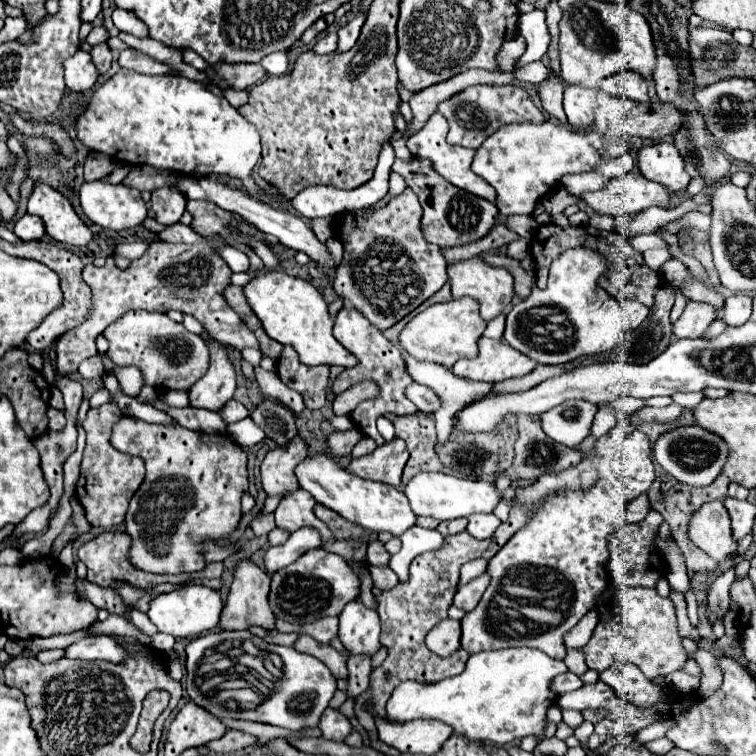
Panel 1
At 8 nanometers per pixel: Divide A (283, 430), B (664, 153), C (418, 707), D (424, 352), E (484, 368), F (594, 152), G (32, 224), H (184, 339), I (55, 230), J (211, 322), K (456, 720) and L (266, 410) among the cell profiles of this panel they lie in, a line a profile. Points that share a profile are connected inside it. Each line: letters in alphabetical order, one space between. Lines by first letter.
A L
B
C K
D
E
F
G
H
I
J

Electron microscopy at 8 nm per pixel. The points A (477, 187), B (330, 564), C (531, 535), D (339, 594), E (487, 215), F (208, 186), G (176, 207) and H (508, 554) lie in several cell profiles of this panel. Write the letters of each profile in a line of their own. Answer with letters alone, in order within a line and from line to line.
A
B D
C H
E
F
G

